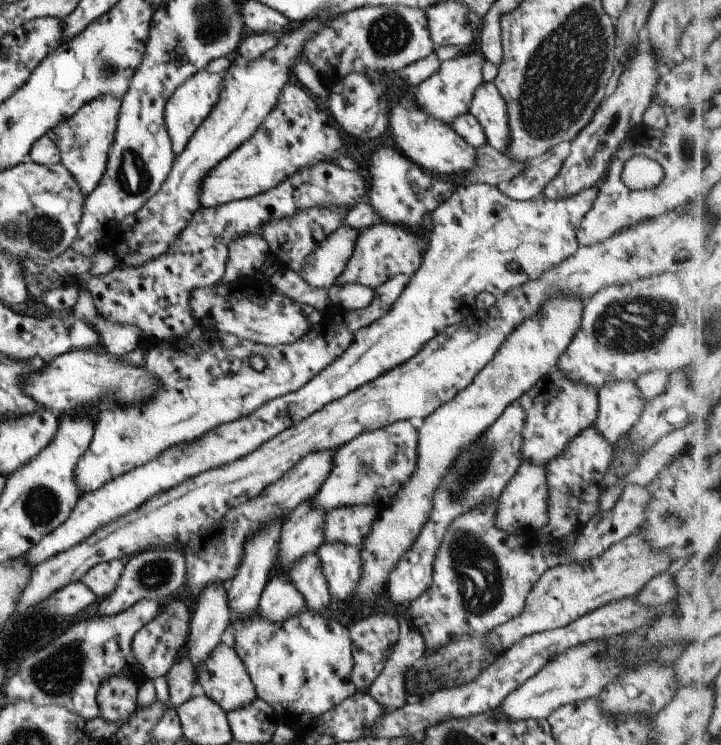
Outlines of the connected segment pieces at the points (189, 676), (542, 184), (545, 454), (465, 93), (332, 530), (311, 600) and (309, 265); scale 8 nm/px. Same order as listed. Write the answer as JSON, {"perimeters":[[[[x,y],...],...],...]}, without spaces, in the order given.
{"perimeters":[[[[188,655],[177,658],[164,678],[168,682],[168,700],[171,706],[180,706],[192,698],[192,689],[197,678],[194,664]]],[[[552,156],[548,160],[538,158],[530,162],[522,170],[522,174],[512,178],[501,187],[502,193],[512,200],[527,201],[538,198],[544,188],[554,180],[554,177],[562,168],[562,162],[557,156]]],[[[557,369],[542,377],[532,390],[528,390],[517,400],[526,412],[526,426],[522,432],[520,448],[521,462],[544,466],[552,458],[562,454],[572,438],[595,424],[599,411],[598,393],[592,386],[564,378],[564,374]]],[[[480,49],[472,53],[465,51],[456,58],[441,61],[438,71],[415,88],[416,106],[422,108],[428,116],[451,125],[456,116],[468,113],[476,89],[485,82],[482,76],[482,64],[486,61]]],[[[375,504],[340,506],[328,511],[324,523],[324,542],[361,548],[377,514]]],[[[317,553],[306,554],[304,558],[296,560],[288,573],[296,590],[304,596],[306,609],[324,614],[328,604],[332,602],[328,590],[328,582]]],[[[341,226],[324,238],[324,242],[310,254],[300,270],[300,278],[316,288],[329,289],[346,268],[346,262],[356,248],[359,230],[350,226]]]]}

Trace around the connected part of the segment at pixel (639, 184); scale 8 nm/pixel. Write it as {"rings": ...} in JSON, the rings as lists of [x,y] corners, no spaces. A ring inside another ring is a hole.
{"rings":[[[639,154],[625,162],[620,180],[630,190],[652,189],[663,179],[663,168],[657,160]]]}

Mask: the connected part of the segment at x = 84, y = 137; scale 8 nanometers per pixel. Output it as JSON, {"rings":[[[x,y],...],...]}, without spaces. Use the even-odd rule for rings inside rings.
{"rings":[[[100,96],[100,99],[84,104],[71,119],[56,124],[49,133],[51,139],[55,141],[56,148],[60,150],[60,163],[72,174],[72,178],[76,180],[76,184],[86,197],[100,184],[104,176],[110,147],[114,142],[122,99]]]}

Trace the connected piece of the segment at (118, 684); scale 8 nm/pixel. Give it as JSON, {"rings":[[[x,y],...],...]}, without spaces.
{"rings":[[[120,672],[118,676],[106,678],[96,694],[100,716],[113,723],[124,724],[137,709],[138,685],[130,674]]]}

